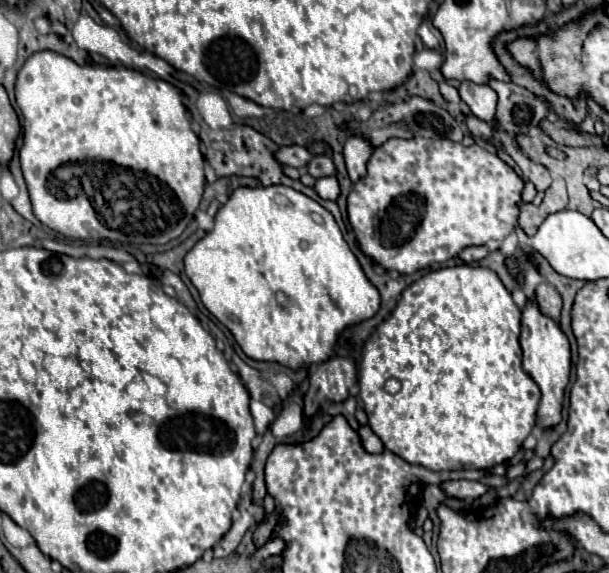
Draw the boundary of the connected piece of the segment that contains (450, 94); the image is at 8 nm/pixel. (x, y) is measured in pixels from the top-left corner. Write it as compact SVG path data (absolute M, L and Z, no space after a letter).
M441 82L441 84L439 84L439 90L441 90L441 96L443 96L447 102L455 102L455 104L459 104L459 102L461 102L457 88L453 88L451 84Z

